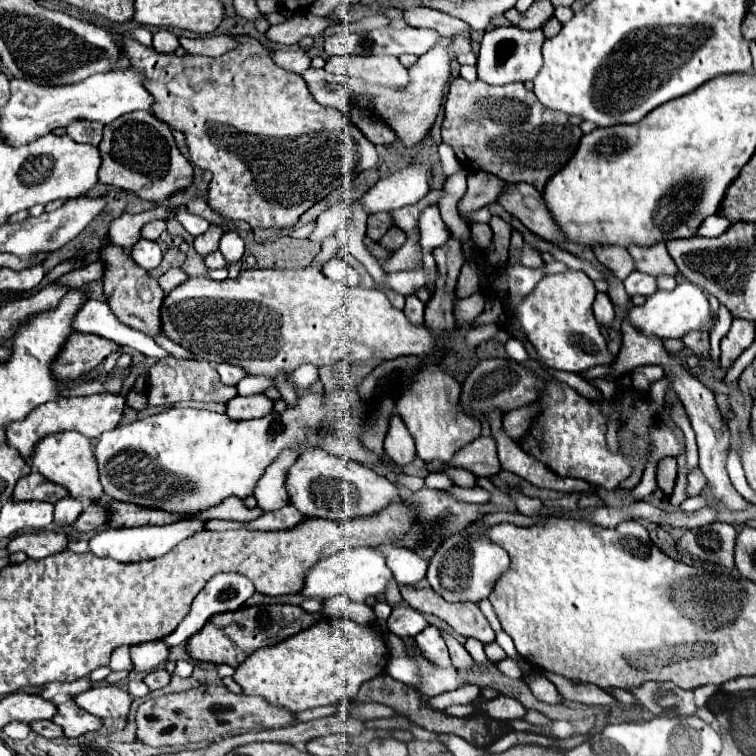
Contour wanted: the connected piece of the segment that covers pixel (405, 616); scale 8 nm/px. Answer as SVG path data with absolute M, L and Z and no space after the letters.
M395 606L389 620L387 620L387 626L389 626L389 632L405 638L413 638L417 636L425 626L427 626L427 620L423 618L421 612L409 608L409 606Z

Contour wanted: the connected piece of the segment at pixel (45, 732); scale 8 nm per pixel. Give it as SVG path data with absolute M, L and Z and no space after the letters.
M37 720L35 724L31 724L31 728L33 728L37 734L45 736L45 738L59 738L59 736L63 736L61 726L57 726L57 724L51 722L51 720Z

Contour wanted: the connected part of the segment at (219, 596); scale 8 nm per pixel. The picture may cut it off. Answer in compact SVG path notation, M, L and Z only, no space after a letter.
M223 572L223 574L215 574L207 584L205 588L195 596L193 604L191 604L191 612L183 618L183 622L177 626L177 630L169 636L165 636L163 641L169 648L177 645L185 644L187 639L191 638L193 634L197 634L211 616L215 614L223 614L223 612L233 612L233 610L239 610L247 598L251 598L255 594L255 586L251 584L249 578L245 578L243 574L237 574L237 572Z

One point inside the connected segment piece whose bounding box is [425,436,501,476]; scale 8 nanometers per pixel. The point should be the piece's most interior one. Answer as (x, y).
(480, 457)

